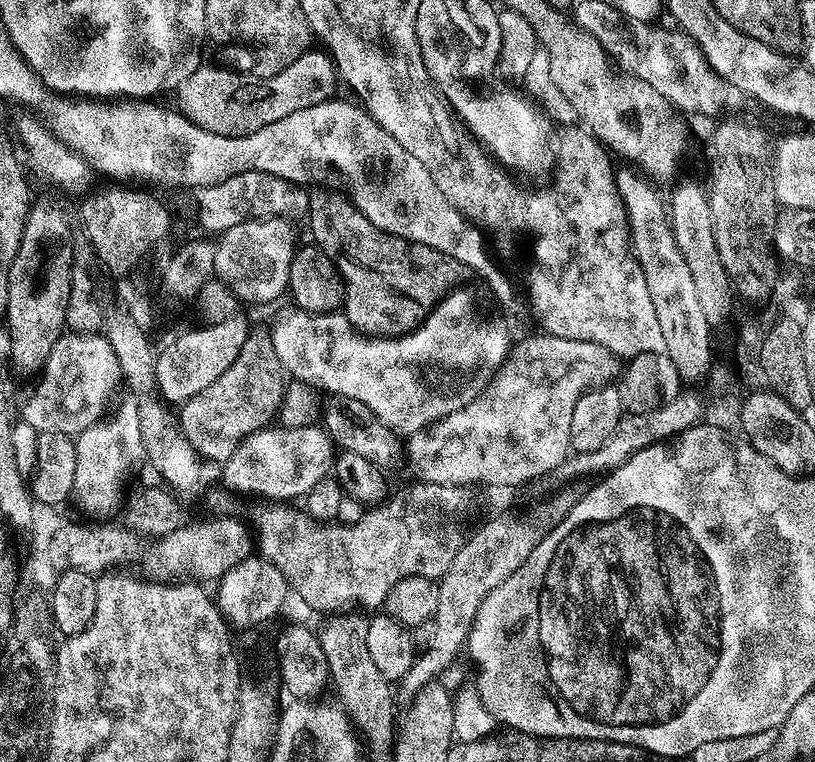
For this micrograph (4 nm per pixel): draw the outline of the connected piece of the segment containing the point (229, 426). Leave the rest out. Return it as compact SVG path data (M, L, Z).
M253 327L230 370L225 370L216 381L210 382L206 390L179 405L181 432L199 456L206 460L226 461L247 435L273 423L280 411L286 387L285 381L276 377L276 372L278 365L272 354L269 329Z

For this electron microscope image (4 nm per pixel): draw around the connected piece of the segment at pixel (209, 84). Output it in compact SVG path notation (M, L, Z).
M309 50L297 58L297 60L290 66L286 66L286 70L282 70L278 74L273 76L266 76L257 79L257 84L252 80L243 80L236 72L231 72L228 68L200 68L196 74L180 88L180 104L178 104L179 111L183 112L185 118L191 122L191 124L197 124L202 126L202 130L210 130L210 134L222 134L223 136L249 136L254 134L258 130L262 130L266 126L270 126L274 122L282 122L282 118L290 118L290 114L294 114L298 110L306 110L310 106L318 106L320 102L326 102L327 100L333 99L337 95L336 84L338 85L338 73L335 64L332 62L331 56L328 55L327 51Z

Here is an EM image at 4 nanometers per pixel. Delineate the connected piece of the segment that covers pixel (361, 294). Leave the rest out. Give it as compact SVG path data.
M314 197L308 224L316 239L315 247L328 255L344 282L344 315L365 336L394 336L411 331L424 319L426 310L470 276L469 268L458 258L378 230L346 198Z

